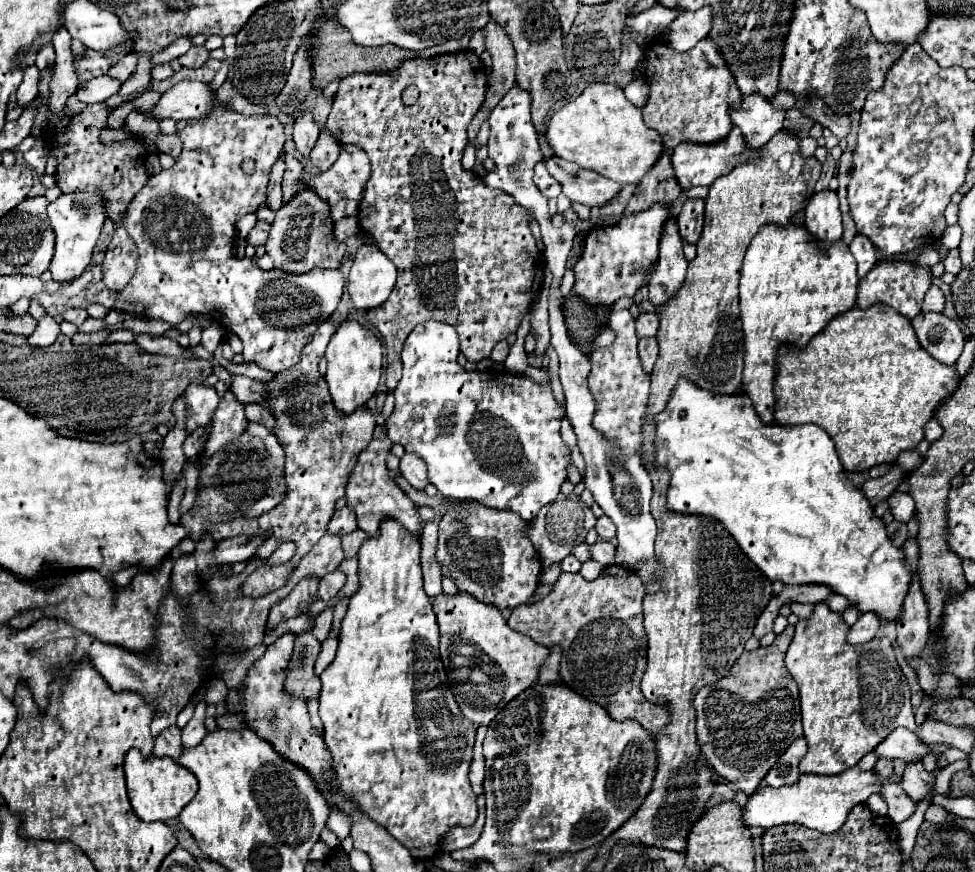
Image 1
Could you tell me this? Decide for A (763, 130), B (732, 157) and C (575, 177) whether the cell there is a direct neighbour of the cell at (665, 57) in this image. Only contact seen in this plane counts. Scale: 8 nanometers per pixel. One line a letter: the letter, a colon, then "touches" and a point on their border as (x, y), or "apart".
A: touches (730, 111)
B: touches (702, 142)
C: apart

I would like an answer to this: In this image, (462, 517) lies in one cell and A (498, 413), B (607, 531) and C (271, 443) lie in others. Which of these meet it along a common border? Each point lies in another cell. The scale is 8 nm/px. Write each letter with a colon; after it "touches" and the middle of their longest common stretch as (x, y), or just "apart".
A: touches (494, 508)
B: apart
C: apart

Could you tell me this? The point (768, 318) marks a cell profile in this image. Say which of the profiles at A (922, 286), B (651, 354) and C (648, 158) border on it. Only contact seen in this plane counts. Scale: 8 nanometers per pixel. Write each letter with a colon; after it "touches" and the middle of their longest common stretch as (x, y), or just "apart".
A: touches (856, 291)
B: apart
C: apart

